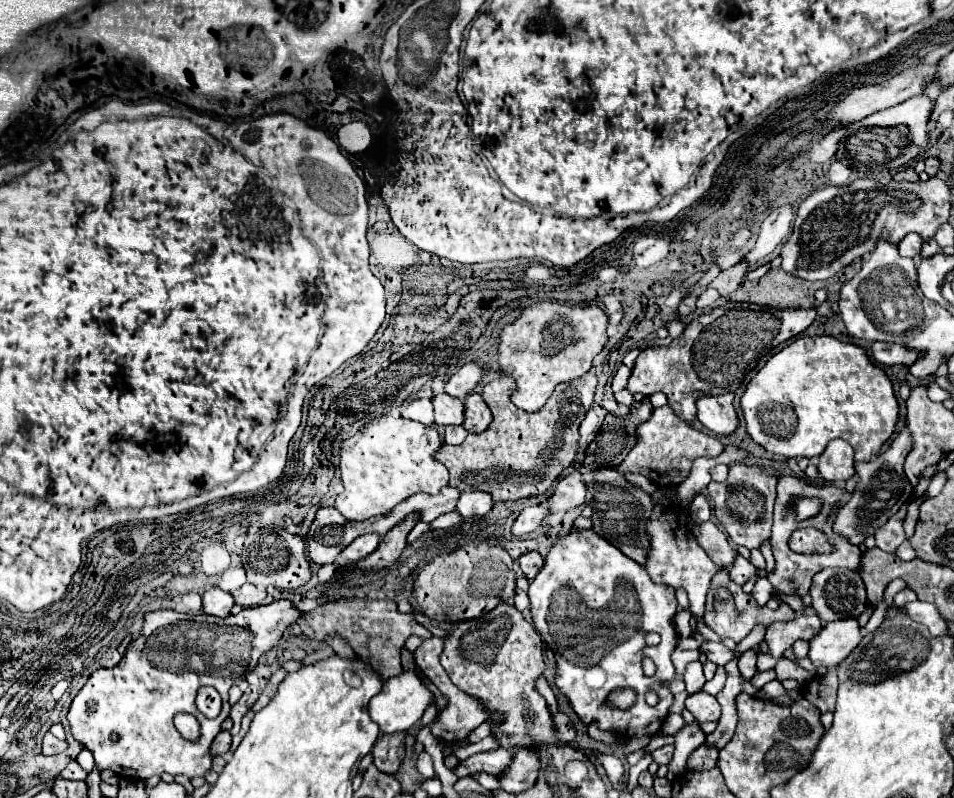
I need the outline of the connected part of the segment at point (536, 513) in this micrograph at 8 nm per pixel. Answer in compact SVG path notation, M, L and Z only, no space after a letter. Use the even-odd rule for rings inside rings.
M537 504L537 506L529 506L525 508L517 520L513 522L513 528L511 528L511 534L517 536L517 538L523 538L527 534L531 534L545 518L549 516L549 510L547 510L547 504Z

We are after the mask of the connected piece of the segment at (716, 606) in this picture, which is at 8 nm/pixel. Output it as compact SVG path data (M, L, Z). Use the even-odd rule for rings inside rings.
M721 570L713 580L711 580L711 588L709 588L709 594L707 594L707 606L705 606L705 624L715 630L721 638L733 638L735 642L739 642L741 638L745 638L757 624L771 624L771 622L789 622L795 618L795 612L785 604L781 602L777 610L763 610L763 606L759 606L755 602L755 598L751 594L745 594L741 590L739 584L735 582L729 582L729 576L727 576L727 570Z

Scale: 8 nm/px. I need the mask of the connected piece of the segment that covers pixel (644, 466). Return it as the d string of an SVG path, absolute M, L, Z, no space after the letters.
M661 406L653 410L647 422L641 422L641 426L637 426L637 446L633 446L633 450L627 454L627 458L621 462L617 470L643 474L645 478L649 478L653 484L661 488L671 488L671 486L675 488L681 482L685 482L685 478L691 474L693 462L697 458L701 456L715 458L721 452L723 452L723 444L715 436L709 436L693 428L683 418L677 418L671 406Z

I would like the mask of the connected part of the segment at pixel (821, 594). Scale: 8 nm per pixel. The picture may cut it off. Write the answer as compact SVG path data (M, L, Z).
M825 568L813 576L811 606L821 622L857 618L867 608L865 586L857 570Z

